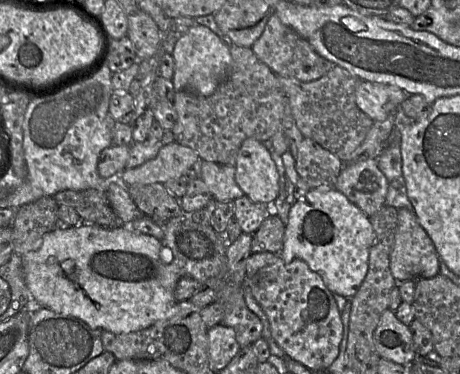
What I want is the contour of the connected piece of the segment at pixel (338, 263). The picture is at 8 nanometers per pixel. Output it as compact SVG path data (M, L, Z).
M312 188L291 207L288 222L285 224L284 244L280 258L285 263L295 259L305 261L309 268L323 279L333 293L352 298L362 285L369 266L370 249L375 240L375 232L367 216L340 191L334 188Z

